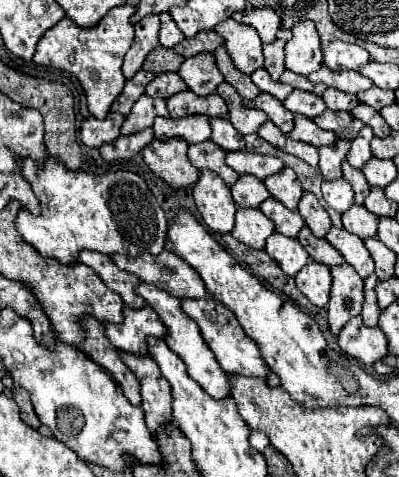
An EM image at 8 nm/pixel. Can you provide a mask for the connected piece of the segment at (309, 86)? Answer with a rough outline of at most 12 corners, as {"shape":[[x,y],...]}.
{"shape":[[285,71],[281,83],[303,91],[315,91],[315,85],[307,77]]}

